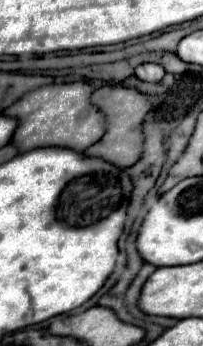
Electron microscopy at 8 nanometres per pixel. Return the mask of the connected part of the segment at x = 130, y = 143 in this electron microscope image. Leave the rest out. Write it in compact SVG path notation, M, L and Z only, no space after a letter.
M108 83L94 91L92 101L106 115L106 133L98 143L88 147L86 155L100 155L100 159L106 159L118 167L132 167L142 157L142 145L144 145L142 123L148 111L152 109L150 97L132 87L124 87L120 83Z

